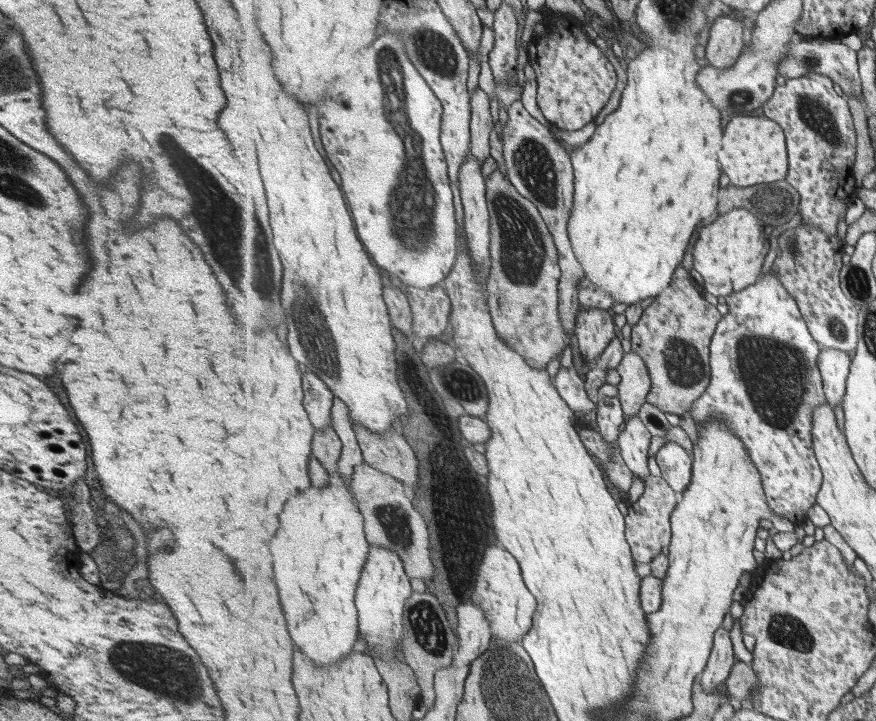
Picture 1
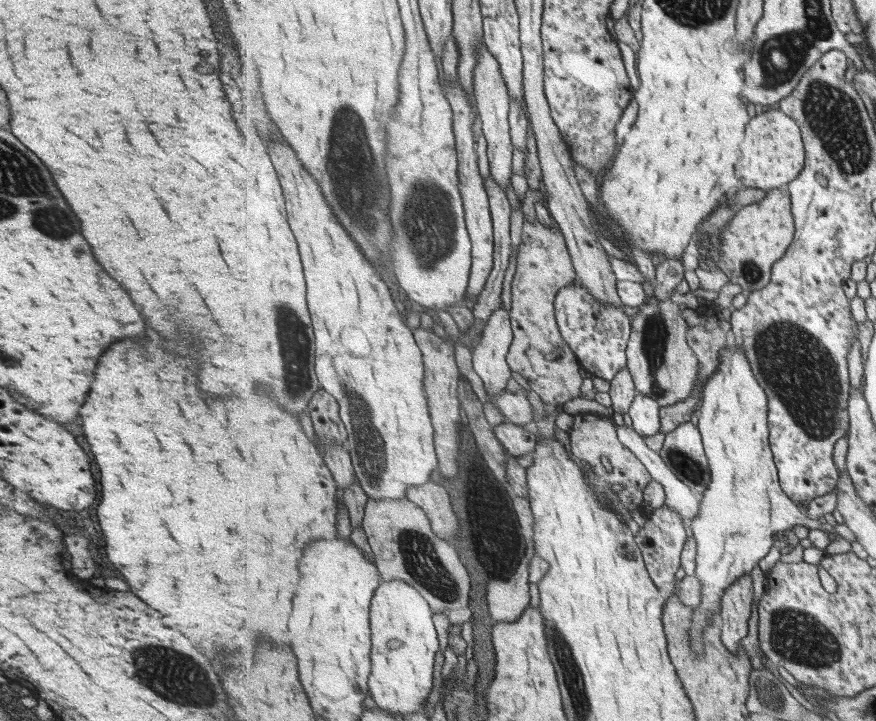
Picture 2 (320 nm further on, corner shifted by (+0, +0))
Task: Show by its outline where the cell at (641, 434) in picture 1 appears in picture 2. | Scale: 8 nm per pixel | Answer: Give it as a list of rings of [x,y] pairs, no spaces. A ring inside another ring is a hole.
[[[639,393],[630,407],[629,415],[632,427],[644,439],[656,436],[662,428],[660,410],[662,407],[657,400]]]

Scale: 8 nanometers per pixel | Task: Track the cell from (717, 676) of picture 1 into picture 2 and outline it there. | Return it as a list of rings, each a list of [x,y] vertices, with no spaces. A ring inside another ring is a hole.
[[[745,573],[731,585],[722,596],[720,606],[720,623],[722,640],[727,649],[736,653],[739,642],[749,634],[749,618],[753,606],[753,578]]]

